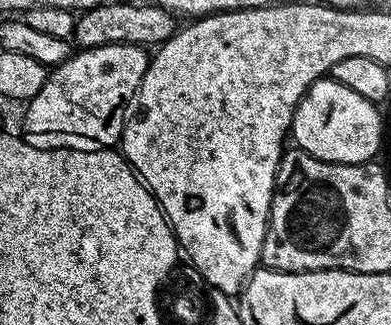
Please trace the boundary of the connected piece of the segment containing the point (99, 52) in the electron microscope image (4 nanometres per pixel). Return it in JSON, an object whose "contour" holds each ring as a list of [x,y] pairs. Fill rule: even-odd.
{"contour":[[[105,45],[75,52],[63,65],[49,70],[44,87],[25,106],[30,133],[67,133],[87,137],[87,142],[114,147],[122,140],[122,124],[138,96],[138,88],[150,65],[141,45]]]}

